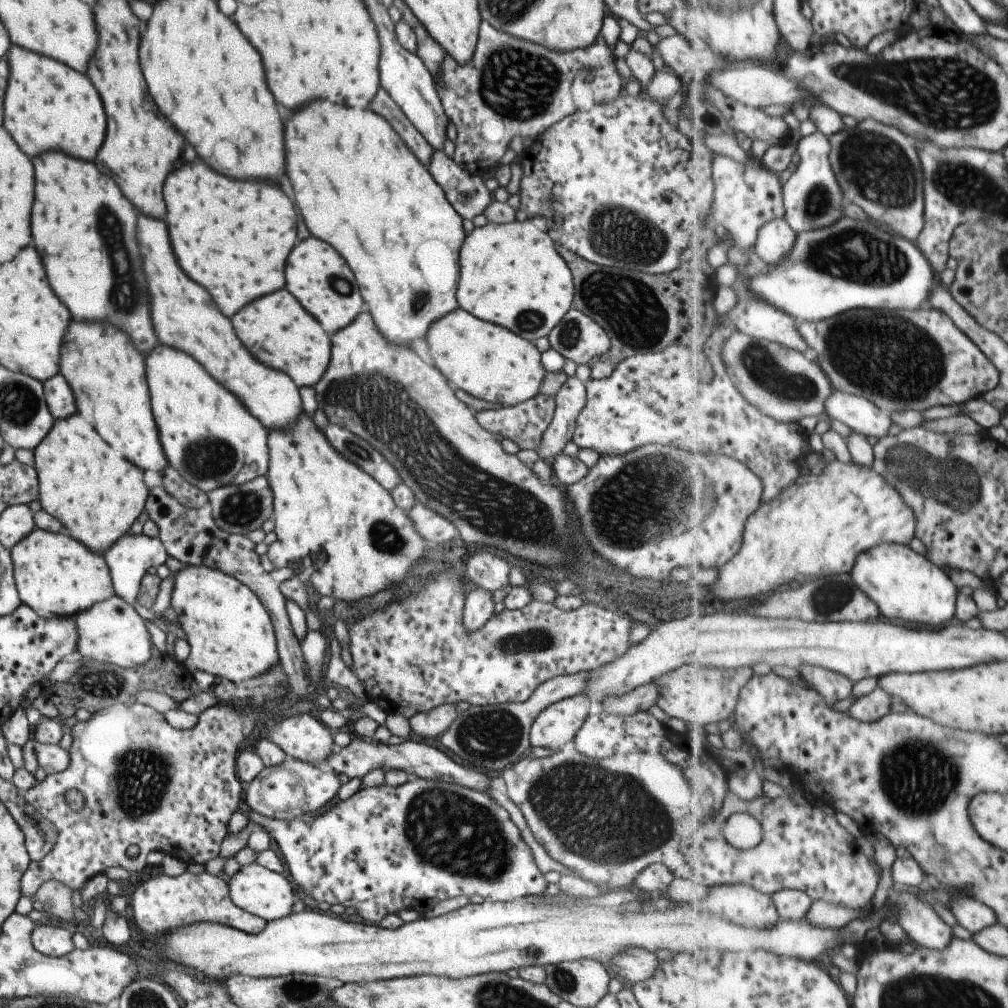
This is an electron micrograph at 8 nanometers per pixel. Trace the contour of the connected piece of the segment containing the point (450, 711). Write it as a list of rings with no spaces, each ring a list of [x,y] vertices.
[[[441,705],[429,713],[419,713],[408,718],[408,725],[417,738],[439,738],[456,716],[455,705]]]

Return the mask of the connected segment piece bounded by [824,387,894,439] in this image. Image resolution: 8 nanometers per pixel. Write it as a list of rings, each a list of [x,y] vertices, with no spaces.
[[[833,387],[832,393],[824,402],[826,419],[839,420],[851,430],[865,436],[882,439],[894,425],[891,413],[883,411],[871,399],[849,394]]]

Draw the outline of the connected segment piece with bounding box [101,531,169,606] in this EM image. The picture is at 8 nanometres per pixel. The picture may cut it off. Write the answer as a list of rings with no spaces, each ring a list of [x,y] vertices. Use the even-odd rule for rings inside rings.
[[[129,531],[119,535],[118,539],[111,542],[101,556],[105,559],[109,569],[115,596],[131,606],[138,600],[137,595],[140,582],[143,575],[147,572],[147,568],[149,566],[157,568],[157,566],[164,564],[165,559],[169,557],[158,537],[148,537],[143,532],[138,535],[132,535]]]

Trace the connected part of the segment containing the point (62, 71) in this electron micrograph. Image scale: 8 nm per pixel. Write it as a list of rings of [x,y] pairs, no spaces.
[[[15,44],[9,46],[7,66],[9,78],[3,96],[3,126],[13,142],[27,156],[45,150],[61,150],[75,158],[93,160],[105,136],[105,114],[87,76]]]

